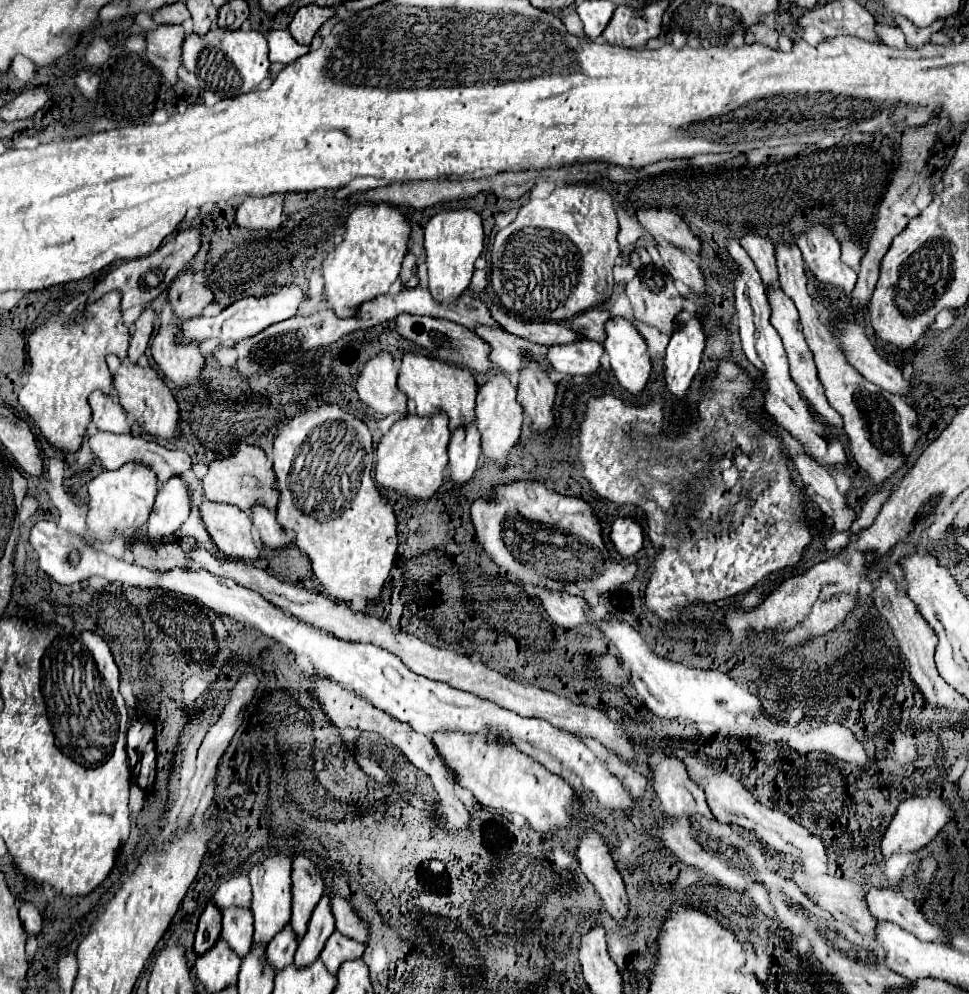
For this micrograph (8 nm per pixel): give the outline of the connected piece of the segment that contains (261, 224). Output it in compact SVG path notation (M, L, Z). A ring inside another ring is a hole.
M282 194L246 196L236 210L236 222L246 230L278 230L282 224L282 202Z

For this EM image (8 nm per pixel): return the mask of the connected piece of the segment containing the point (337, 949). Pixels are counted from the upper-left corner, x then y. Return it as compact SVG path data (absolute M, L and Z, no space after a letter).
M336 930L328 938L328 942L326 942L320 958L324 960L324 964L330 970L330 974L336 974L338 972L338 966L342 962L360 958L362 952L364 952L364 944L358 944L352 938L346 938L344 934L338 934L338 930Z

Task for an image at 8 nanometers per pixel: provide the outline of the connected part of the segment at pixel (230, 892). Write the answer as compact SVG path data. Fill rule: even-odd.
M234 876L220 884L220 888L214 894L214 902L220 910L226 906L248 906L252 900L252 888L248 876Z

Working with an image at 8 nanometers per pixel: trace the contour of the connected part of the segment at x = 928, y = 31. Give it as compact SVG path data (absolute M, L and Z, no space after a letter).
M896 14L896 16L894 16L894 20L896 20L896 24L902 28L902 32L904 32L904 36L906 36L908 46L912 46L912 48L918 48L918 46L928 44L928 42L930 42L930 36L932 36L934 32L942 30L942 28L944 28L944 24L946 24L946 20L936 20L932 26L918 28L918 26L910 24L910 20L908 20L908 18L904 18L904 16L900 16L900 14Z

